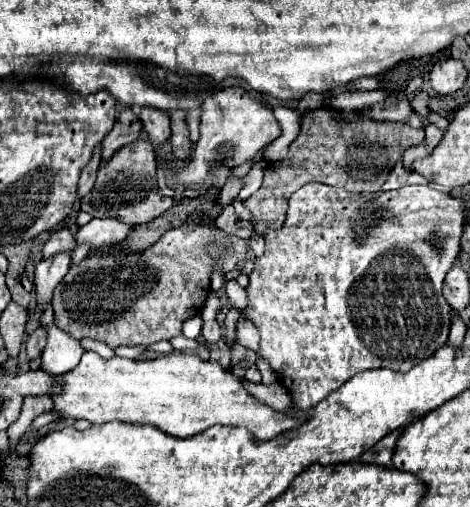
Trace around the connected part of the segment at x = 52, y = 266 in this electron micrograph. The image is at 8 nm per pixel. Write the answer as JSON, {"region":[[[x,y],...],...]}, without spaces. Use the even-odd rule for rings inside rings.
{"region":[[[60,253],[54,255],[52,259],[44,259],[36,265],[34,271],[34,287],[36,287],[36,305],[28,317],[26,323],[26,335],[34,333],[40,327],[40,319],[42,319],[42,311],[44,305],[50,303],[52,299],[52,291],[56,289],[56,285],[62,281],[62,277],[68,273],[70,267],[70,257],[72,253]]]}

